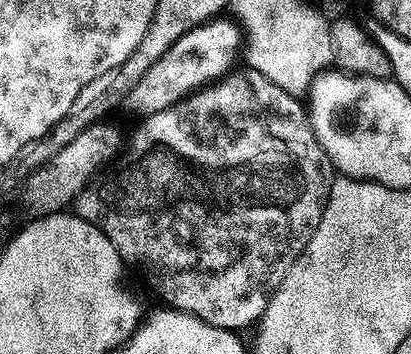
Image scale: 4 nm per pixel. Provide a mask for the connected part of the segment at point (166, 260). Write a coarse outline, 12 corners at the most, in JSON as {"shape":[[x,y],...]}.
{"shape":[[251,69],[76,194],[169,308],[259,324],[334,168]]}

